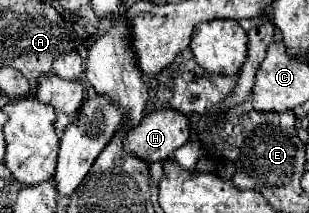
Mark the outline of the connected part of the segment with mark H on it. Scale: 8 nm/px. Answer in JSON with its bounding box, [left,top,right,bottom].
[124,109,190,163]

